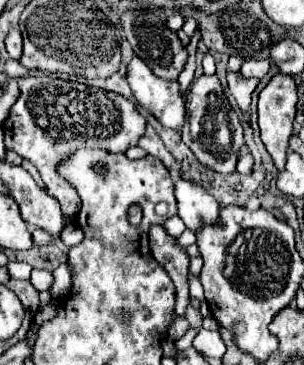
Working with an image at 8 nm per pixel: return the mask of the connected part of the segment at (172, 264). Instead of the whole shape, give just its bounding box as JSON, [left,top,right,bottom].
[149,225,191,317]

